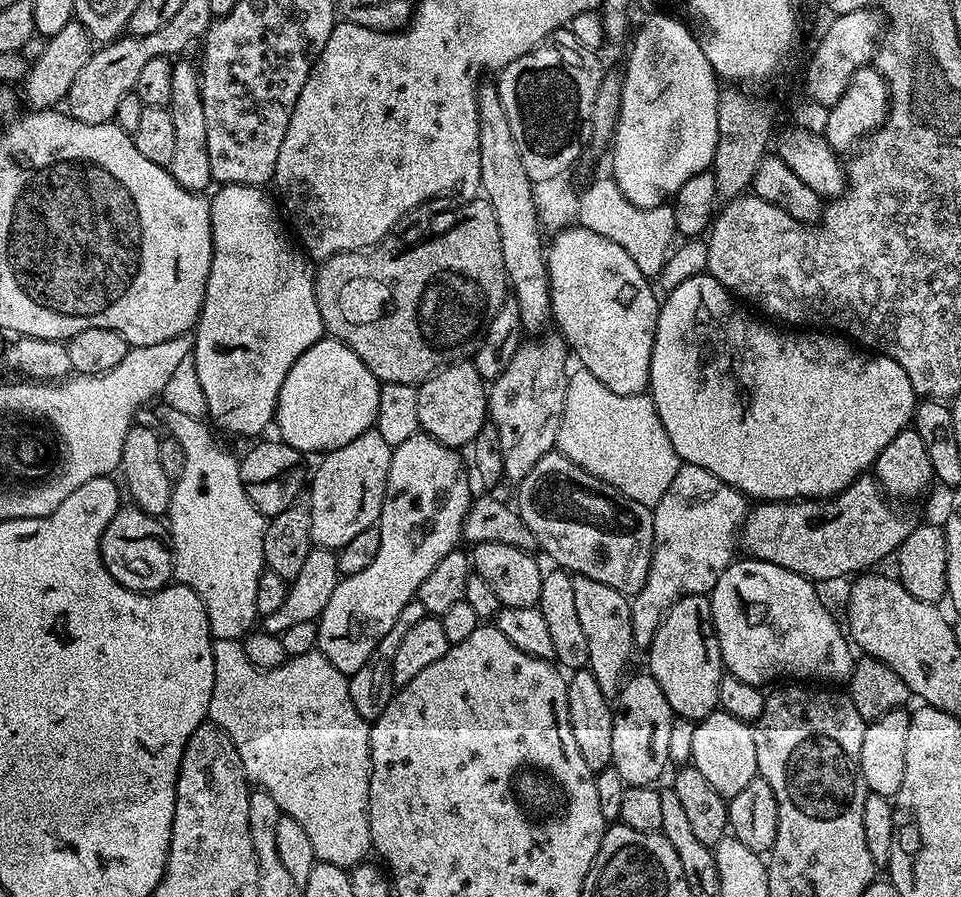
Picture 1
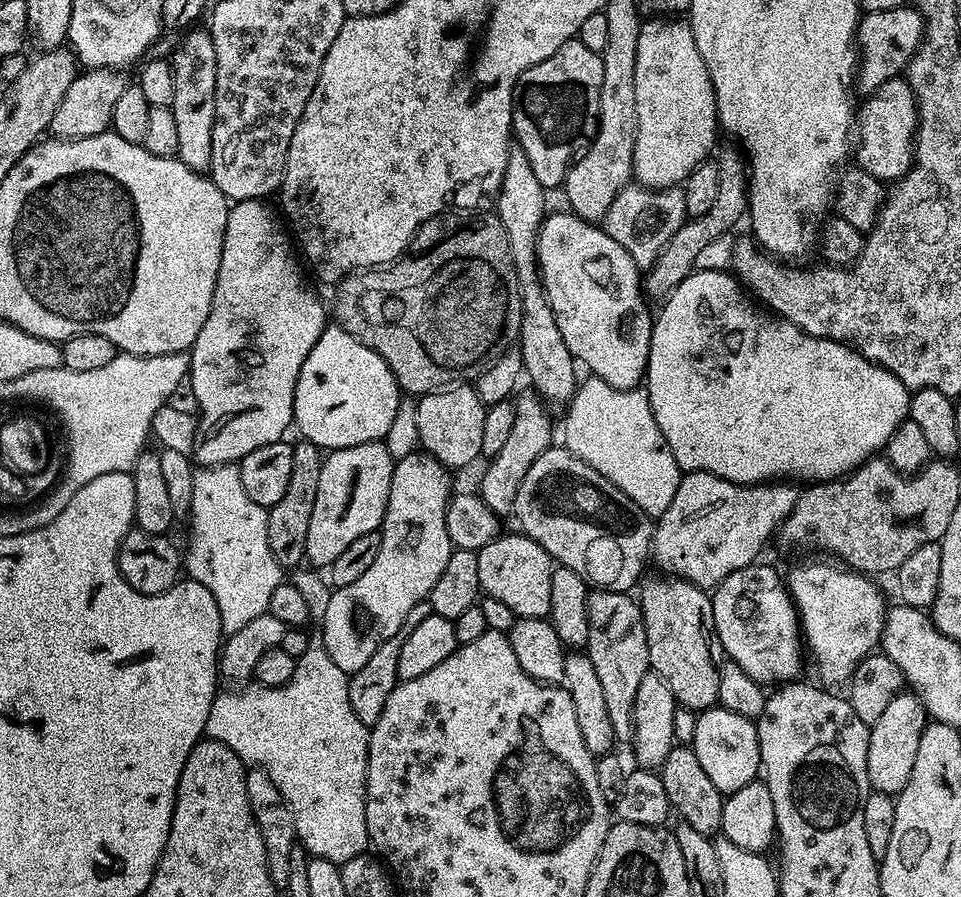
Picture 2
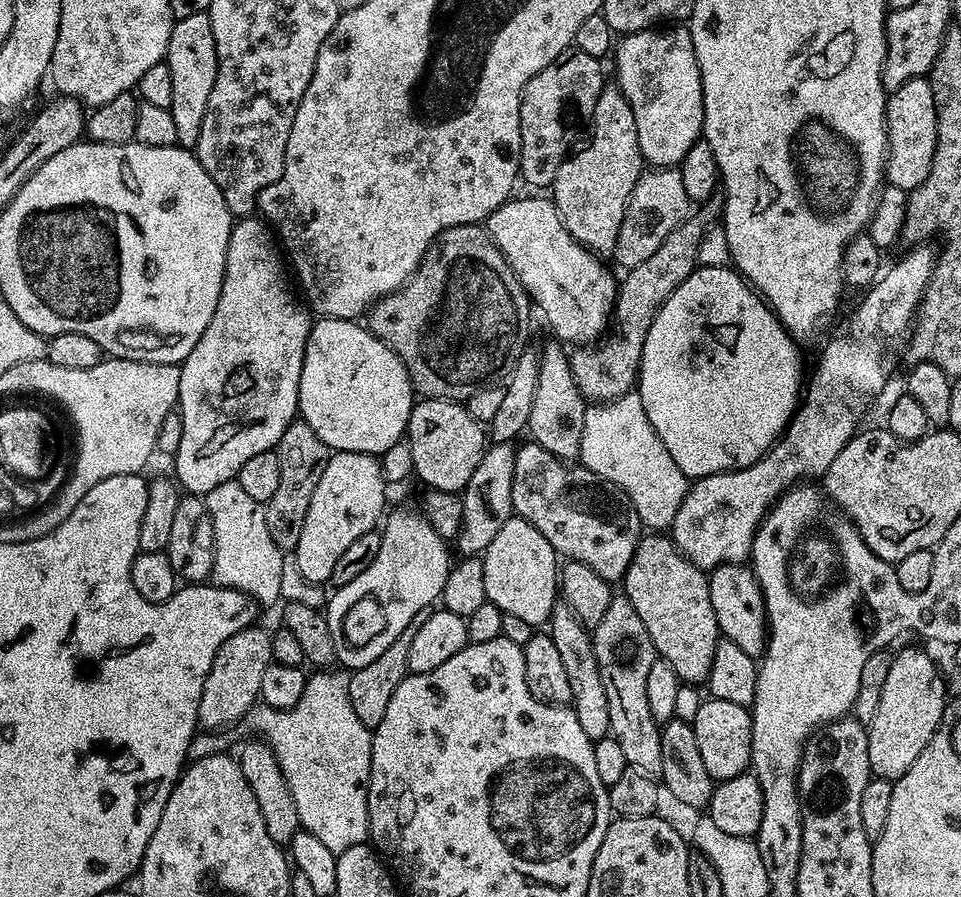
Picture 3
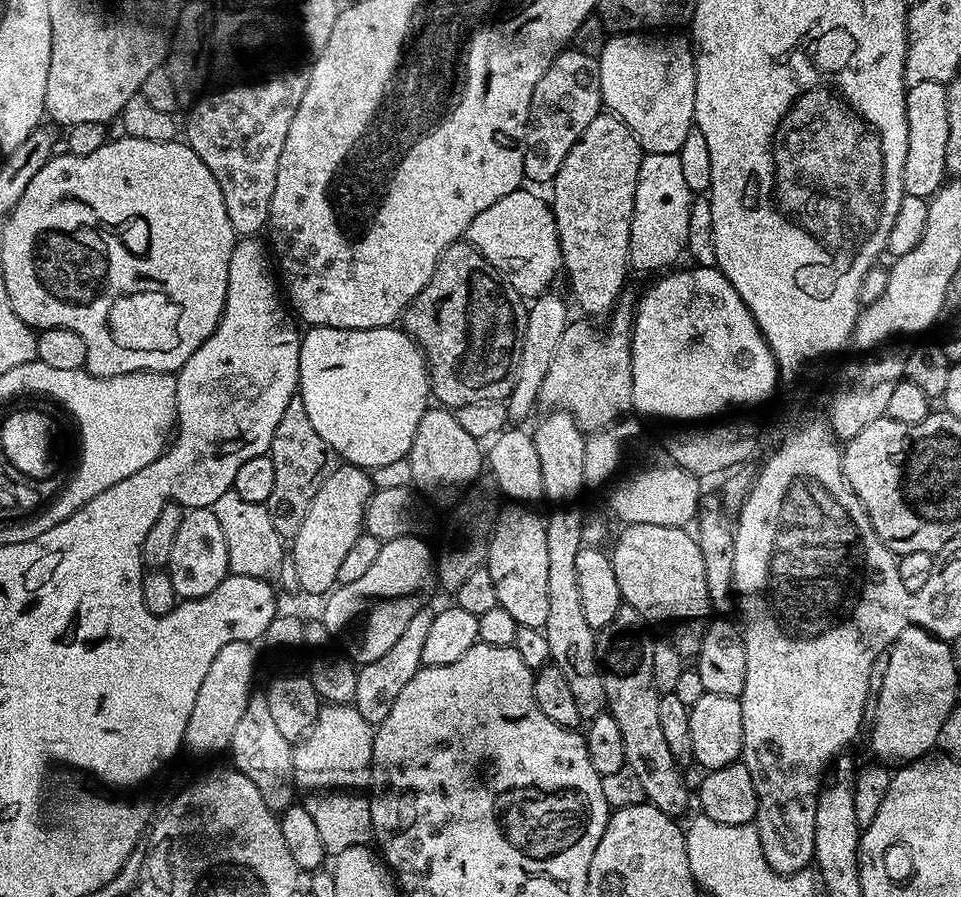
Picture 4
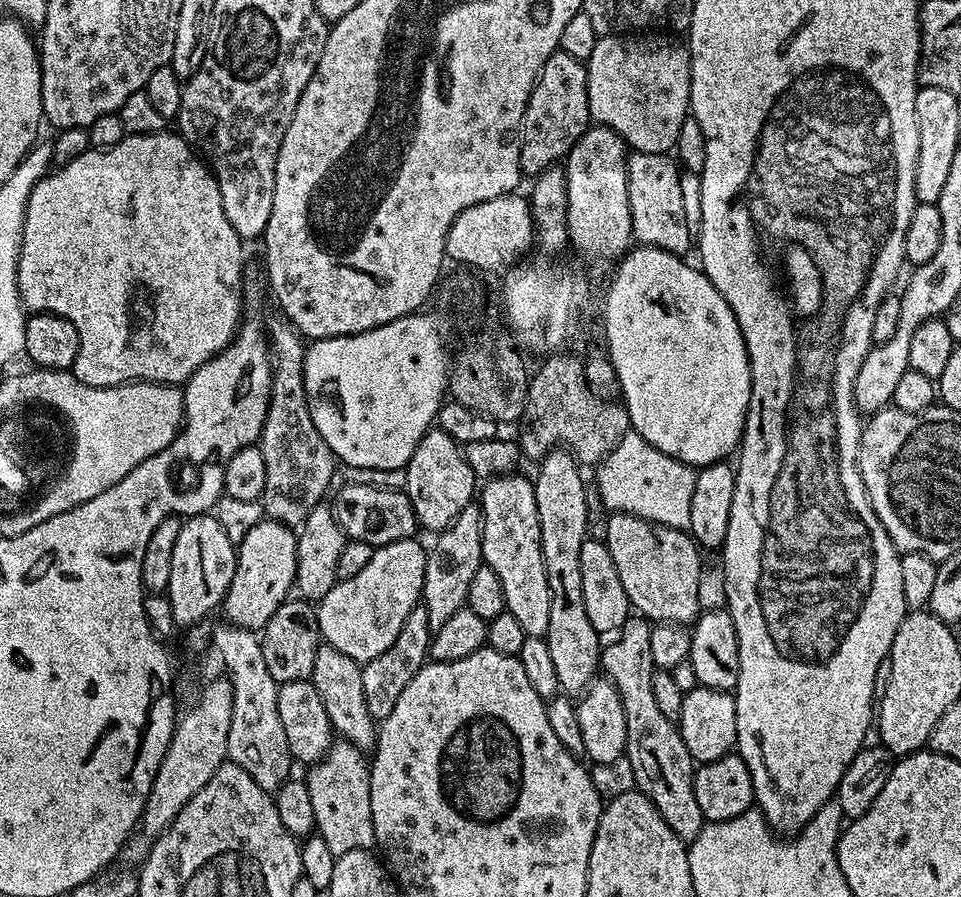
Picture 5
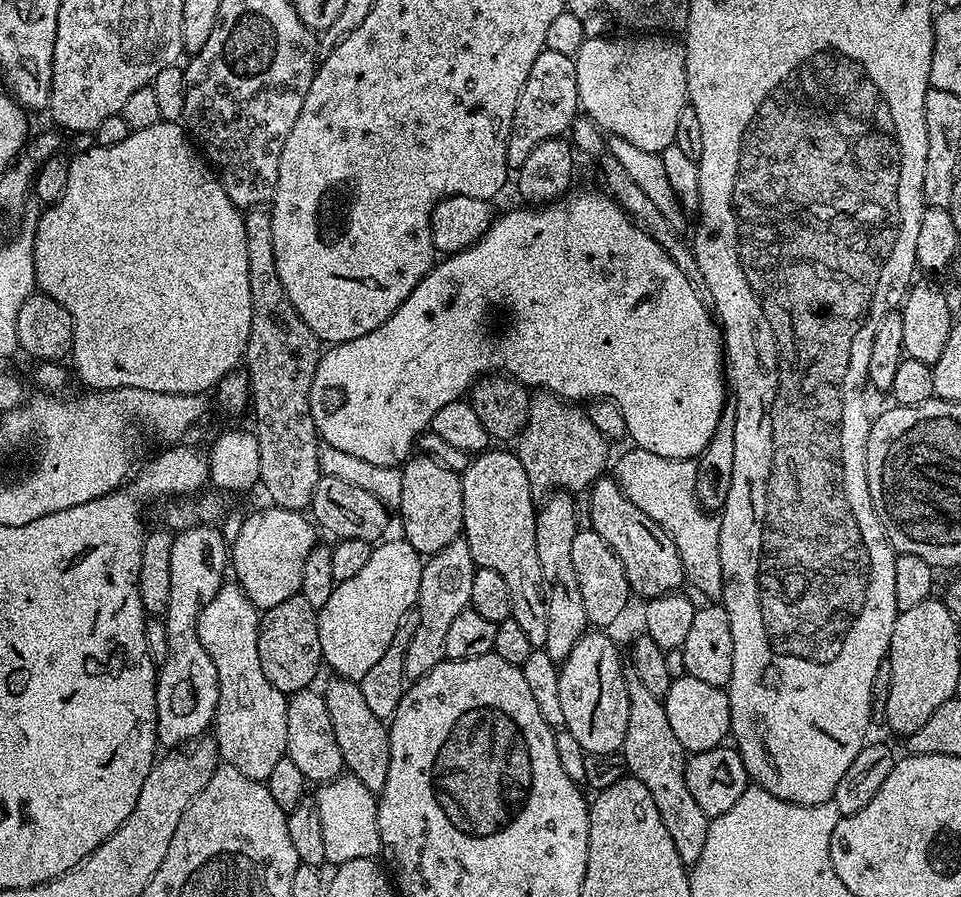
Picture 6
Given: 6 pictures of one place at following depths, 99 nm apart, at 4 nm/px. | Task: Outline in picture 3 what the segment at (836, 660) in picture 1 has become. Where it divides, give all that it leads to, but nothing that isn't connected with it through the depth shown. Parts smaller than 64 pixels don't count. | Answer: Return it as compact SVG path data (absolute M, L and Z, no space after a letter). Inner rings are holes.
M723 564L711 569L708 576L710 602L718 618L720 635L725 640L735 642L746 654L759 657L763 653L768 634L768 615L764 612L764 596L760 593L760 583L751 567L744 564Z

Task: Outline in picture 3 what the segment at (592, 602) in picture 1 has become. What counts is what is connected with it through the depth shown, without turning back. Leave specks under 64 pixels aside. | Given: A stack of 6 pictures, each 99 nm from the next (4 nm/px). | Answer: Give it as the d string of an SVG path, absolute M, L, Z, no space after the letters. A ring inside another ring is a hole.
M616 594L613 595L610 606L606 606L602 622L598 622L598 626L591 629L590 635L602 674L602 686L606 686L606 703L610 709L610 734L626 753L629 768L637 768L642 770L642 774L659 777L662 770L661 725L650 714L650 702L646 699L646 678L650 678L650 666L654 666L658 659L656 647L650 638L650 630L646 630L646 622L638 618L638 610L630 606L627 598L623 594Z

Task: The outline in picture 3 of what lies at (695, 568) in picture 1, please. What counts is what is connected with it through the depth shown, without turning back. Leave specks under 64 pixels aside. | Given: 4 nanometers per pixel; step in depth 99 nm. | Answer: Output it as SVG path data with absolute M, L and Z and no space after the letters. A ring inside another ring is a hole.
M928 246L909 247L912 249L861 295L865 296L861 298L856 313L849 318L848 329L825 346L812 381L809 384L807 381L802 403L792 415L792 421L788 423L783 434L768 447L764 456L758 458L758 462L733 472L719 472L699 477L689 487L686 498L682 498L682 506L678 506L678 514L674 514L670 535L676 549L687 560L694 562L694 566L711 570L723 564L744 564L751 557L756 531L764 521L768 509L797 482L812 482L823 477L824 472L830 470L830 462L838 458L842 446L846 446L846 442L850 442L856 435L856 423L859 422L868 399L878 395L884 388L884 359L900 339L901 343L909 335L916 312L920 308L920 299L924 296L926 286L932 277L937 253L924 247Z

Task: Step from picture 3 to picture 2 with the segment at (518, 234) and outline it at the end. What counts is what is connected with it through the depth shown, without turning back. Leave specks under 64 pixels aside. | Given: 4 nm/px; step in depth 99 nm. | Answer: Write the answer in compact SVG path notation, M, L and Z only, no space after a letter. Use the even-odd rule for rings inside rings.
M571 211L545 215L536 238L536 262L540 269L540 280L554 310L554 322L566 338L566 346L572 359L584 364L591 375L618 390L637 387L645 379L650 354L653 313L644 306L646 294L642 289L642 272L636 263L606 234L603 227L580 219Z

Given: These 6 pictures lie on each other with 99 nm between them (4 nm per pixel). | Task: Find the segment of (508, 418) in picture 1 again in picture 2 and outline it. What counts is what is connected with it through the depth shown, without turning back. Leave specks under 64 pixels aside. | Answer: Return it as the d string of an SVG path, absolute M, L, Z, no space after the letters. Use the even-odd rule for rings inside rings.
M531 390L522 392L515 397L513 403L514 422L510 434L507 435L502 450L490 460L489 468L480 476L478 494L482 502L486 502L486 506L490 506L490 510L494 510L497 514L512 512L518 486L522 486L522 478L526 478L526 470L530 470L530 466L534 466L534 458L538 458L538 454L545 452L553 443L549 409L535 392Z

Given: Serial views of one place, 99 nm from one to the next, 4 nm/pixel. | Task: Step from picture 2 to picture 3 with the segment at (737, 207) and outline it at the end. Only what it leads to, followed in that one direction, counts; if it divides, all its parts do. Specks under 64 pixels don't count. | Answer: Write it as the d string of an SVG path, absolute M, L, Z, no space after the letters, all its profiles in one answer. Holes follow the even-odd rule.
M723 195L711 196L697 208L700 209L697 212L695 209L688 219L666 234L666 242L658 246L653 256L623 273L624 280L622 276L616 290L616 307L610 317L610 335L595 346L580 346L571 353L574 382L585 401L617 400L637 387L642 346L646 342L646 334L650 334L650 322L654 322L666 298L670 298L670 294L674 294L674 290L678 290L678 286L682 286L682 282L686 282L686 278L690 278L690 274L696 271L698 245L706 230L721 219Z

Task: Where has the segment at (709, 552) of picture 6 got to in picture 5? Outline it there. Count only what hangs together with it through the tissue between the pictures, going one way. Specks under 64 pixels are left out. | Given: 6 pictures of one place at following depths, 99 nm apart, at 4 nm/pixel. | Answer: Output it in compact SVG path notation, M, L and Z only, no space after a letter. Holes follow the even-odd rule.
M629 430L608 457L600 461L595 472L600 500L608 510L641 516L651 524L664 524L668 528L687 530L690 526L690 497L694 495L696 472L650 446L637 432Z

